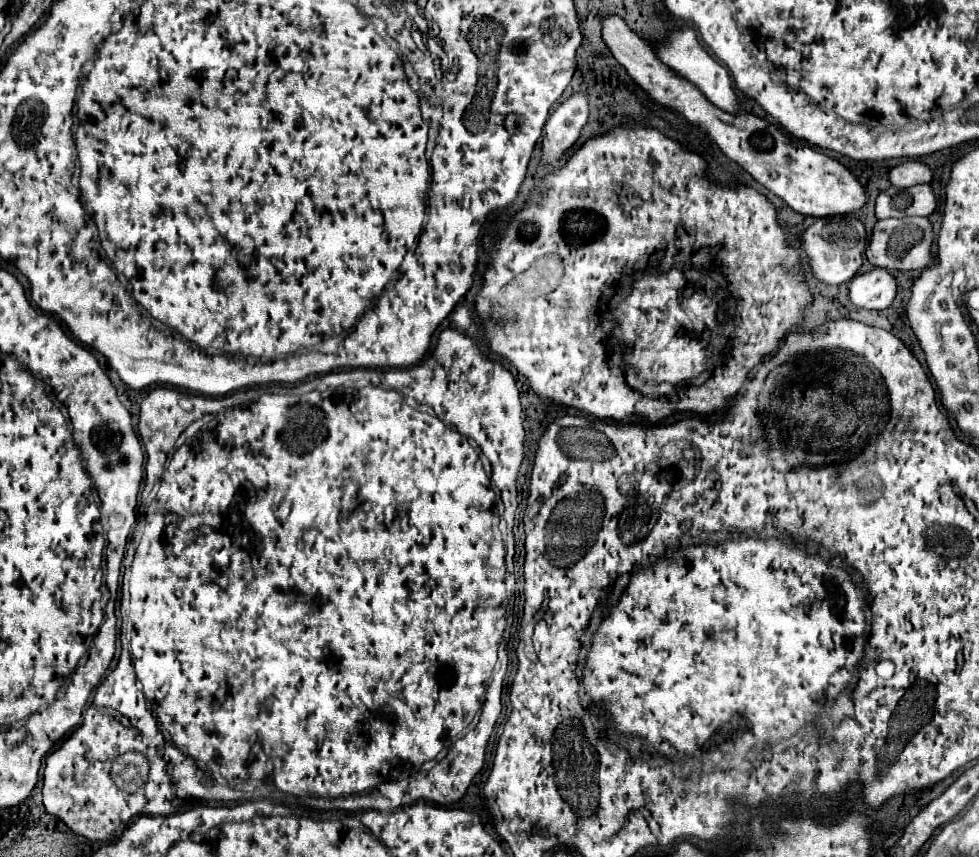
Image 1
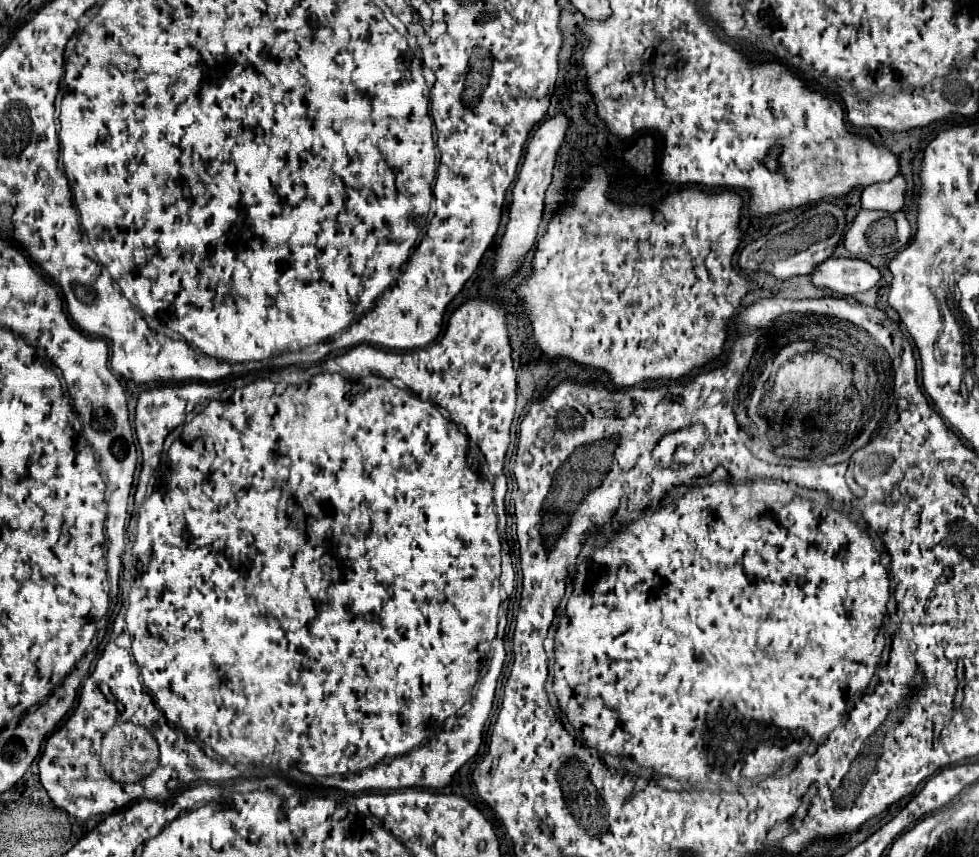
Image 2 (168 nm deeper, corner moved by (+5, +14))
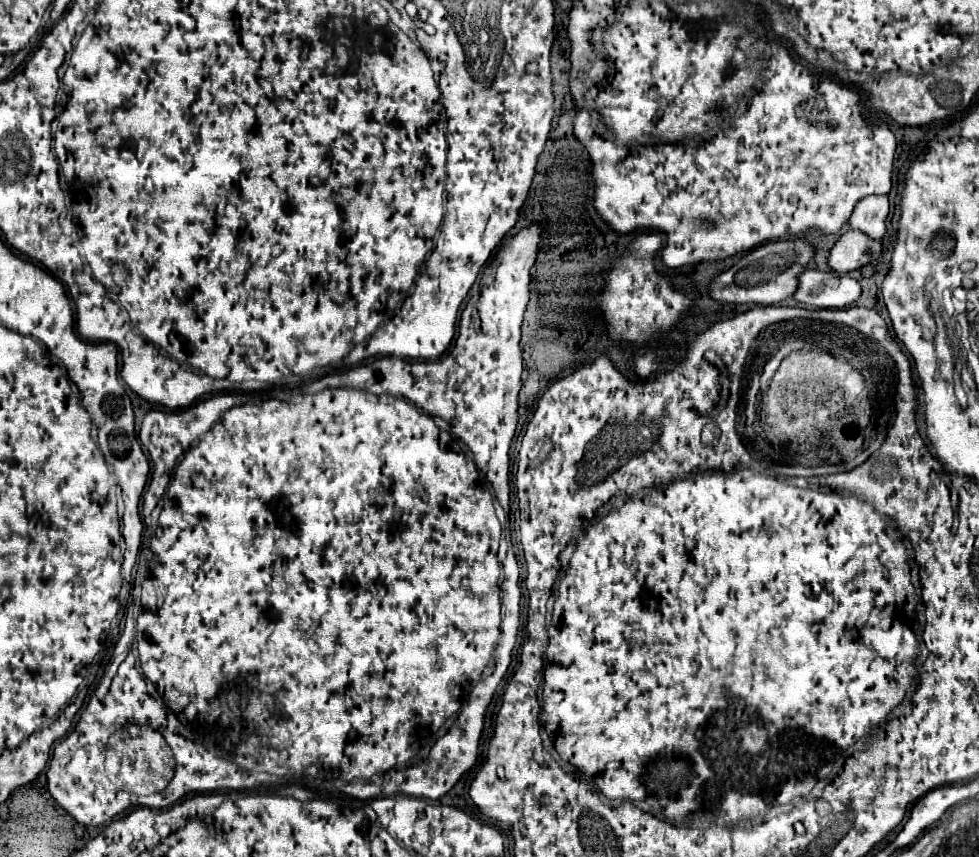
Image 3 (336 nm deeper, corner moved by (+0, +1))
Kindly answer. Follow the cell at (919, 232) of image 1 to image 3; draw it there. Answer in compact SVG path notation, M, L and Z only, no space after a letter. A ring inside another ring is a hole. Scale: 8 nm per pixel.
M848 229L840 235L836 245L830 249L828 267L836 273L850 273L878 259L882 253L882 243L872 241L860 231Z

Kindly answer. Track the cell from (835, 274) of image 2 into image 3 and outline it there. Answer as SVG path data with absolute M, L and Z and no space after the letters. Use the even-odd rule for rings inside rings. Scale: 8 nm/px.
M806 269L798 275L798 287L794 291L794 299L808 307L818 309L834 309L846 307L860 297L860 283L842 273L824 273Z

